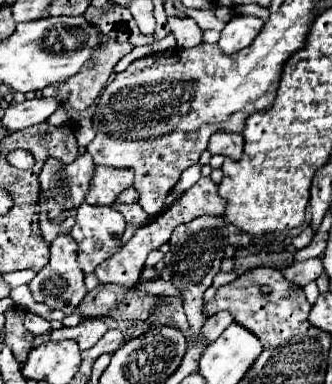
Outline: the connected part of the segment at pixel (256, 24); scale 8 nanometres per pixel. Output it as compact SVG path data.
M235 16L221 32L219 48L225 54L235 54L255 40L255 36L261 32L263 20L255 16Z

